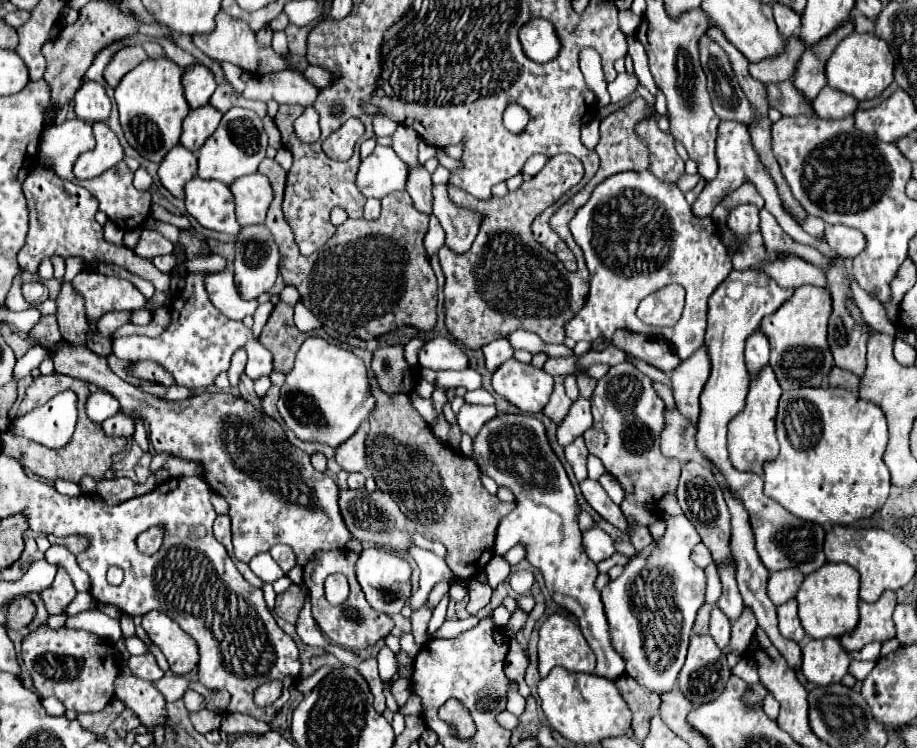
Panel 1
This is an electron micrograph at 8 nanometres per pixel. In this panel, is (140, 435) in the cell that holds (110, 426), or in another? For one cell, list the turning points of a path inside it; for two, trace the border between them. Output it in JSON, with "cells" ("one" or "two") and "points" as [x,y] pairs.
{"cells":"two","points":[[129,414],[135,421],[135,432],[133,436]]}

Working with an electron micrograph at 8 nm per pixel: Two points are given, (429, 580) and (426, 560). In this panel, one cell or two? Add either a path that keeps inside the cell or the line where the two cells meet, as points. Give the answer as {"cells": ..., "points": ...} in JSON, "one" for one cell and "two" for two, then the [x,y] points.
{"cells":"one","points":[[425,570]]}

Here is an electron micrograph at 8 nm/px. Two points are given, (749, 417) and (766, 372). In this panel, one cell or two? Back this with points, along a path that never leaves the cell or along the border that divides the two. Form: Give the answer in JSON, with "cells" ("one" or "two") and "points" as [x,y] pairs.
{"cells":"one","points":[[755,395]]}

